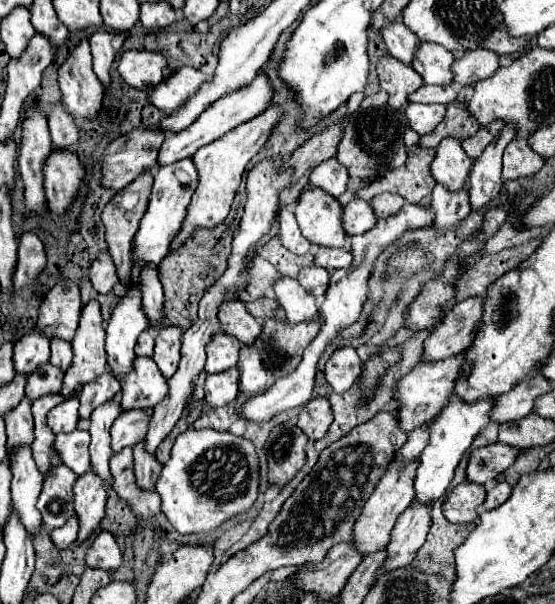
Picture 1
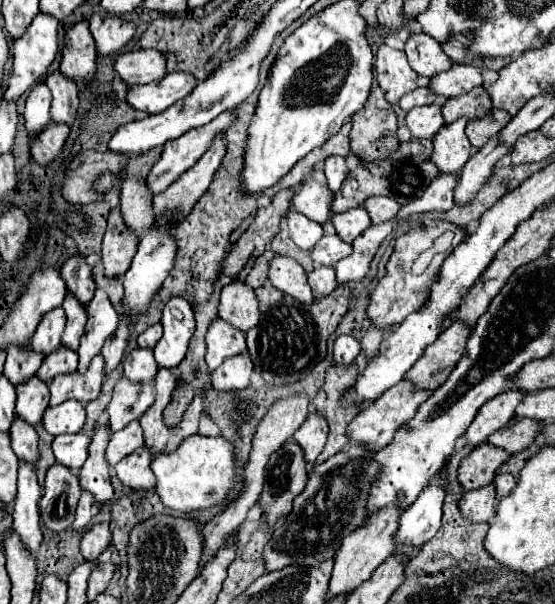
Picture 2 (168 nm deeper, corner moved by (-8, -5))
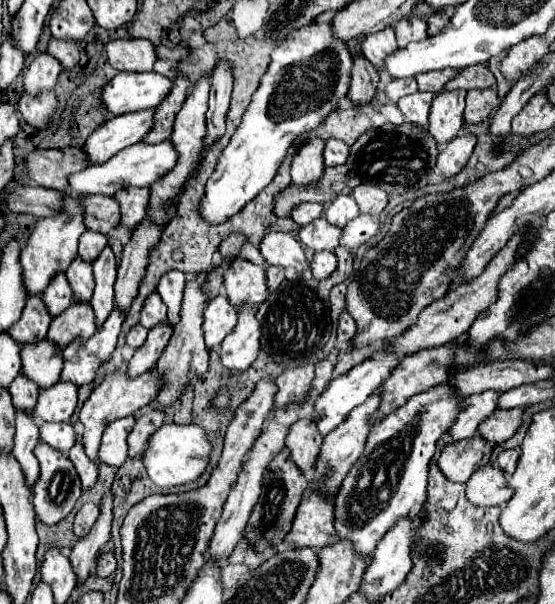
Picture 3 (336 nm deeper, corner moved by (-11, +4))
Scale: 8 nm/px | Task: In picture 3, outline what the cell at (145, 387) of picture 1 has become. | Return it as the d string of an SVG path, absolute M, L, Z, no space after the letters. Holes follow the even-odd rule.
M135 324L131 330L129 330L129 334L127 334L127 344L131 346L131 348L139 348L143 342L145 342L145 338L147 338L147 328L143 328L141 324Z

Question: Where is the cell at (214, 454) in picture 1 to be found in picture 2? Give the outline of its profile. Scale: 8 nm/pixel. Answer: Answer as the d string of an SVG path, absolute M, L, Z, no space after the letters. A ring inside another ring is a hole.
M192 435L170 455L156 455L152 471L156 475L156 493L164 507L180 515L206 511L216 505L226 507L244 487L244 479L236 471L236 447L224 437Z

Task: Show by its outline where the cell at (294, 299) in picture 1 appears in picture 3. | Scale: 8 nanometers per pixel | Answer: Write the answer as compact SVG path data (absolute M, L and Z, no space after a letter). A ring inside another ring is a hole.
M269 230L261 244L259 250L263 254L263 258L267 260L267 264L275 264L275 266L295 266L299 272L305 272L309 268L303 248L299 244L297 238L293 238L287 232L273 232Z

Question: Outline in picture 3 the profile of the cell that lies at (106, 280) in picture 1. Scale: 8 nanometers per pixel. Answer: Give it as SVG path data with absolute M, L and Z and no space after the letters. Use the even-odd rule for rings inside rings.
M127 186L115 194L115 200L121 204L121 224L131 230L143 220L143 208L147 206L149 190Z

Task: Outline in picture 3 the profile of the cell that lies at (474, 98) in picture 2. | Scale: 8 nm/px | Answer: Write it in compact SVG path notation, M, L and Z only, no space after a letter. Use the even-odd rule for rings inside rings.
M479 64L479 66L467 66L459 70L457 76L447 82L445 90L457 90L457 88L473 90L473 88L487 88L487 86L495 88L495 78L487 64Z

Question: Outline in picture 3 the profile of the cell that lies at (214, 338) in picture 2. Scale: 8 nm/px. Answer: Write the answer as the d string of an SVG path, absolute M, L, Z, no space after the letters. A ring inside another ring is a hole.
M222 285L218 295L209 300L203 312L203 332L207 348L217 348L223 342L225 334L229 334L235 328L235 318L235 306L229 304L226 289Z

